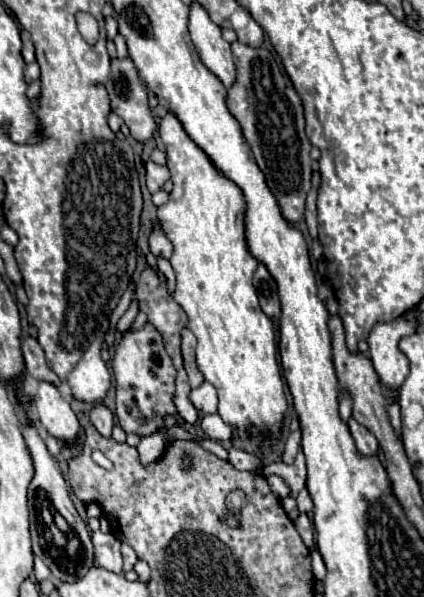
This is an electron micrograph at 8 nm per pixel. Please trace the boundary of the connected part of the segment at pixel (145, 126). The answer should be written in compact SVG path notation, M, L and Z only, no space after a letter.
M130 58L112 60L112 76L106 88L112 100L112 112L126 122L132 138L148 142L156 130L156 122L148 106L148 90Z

